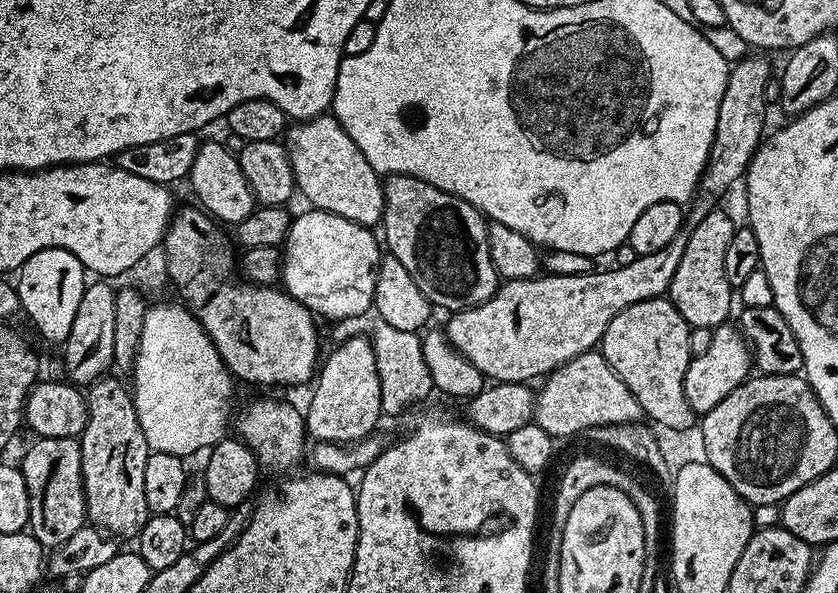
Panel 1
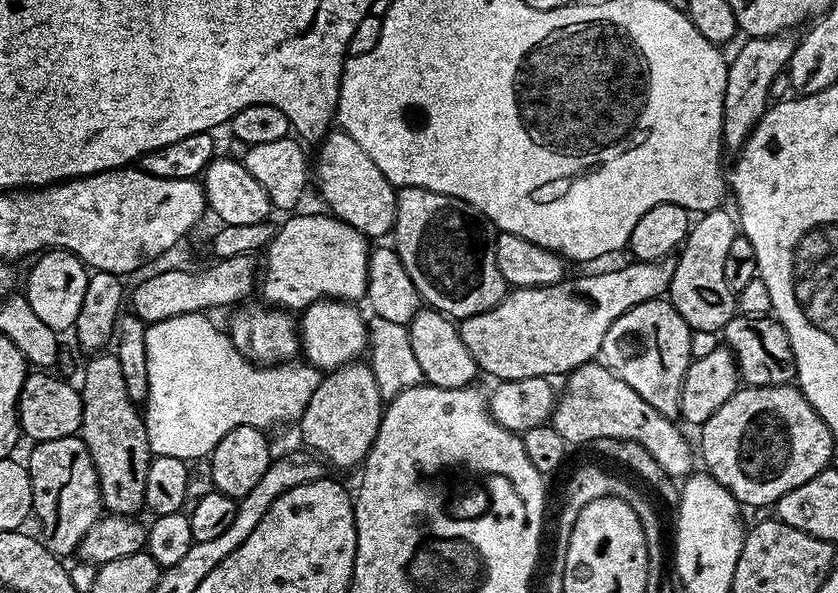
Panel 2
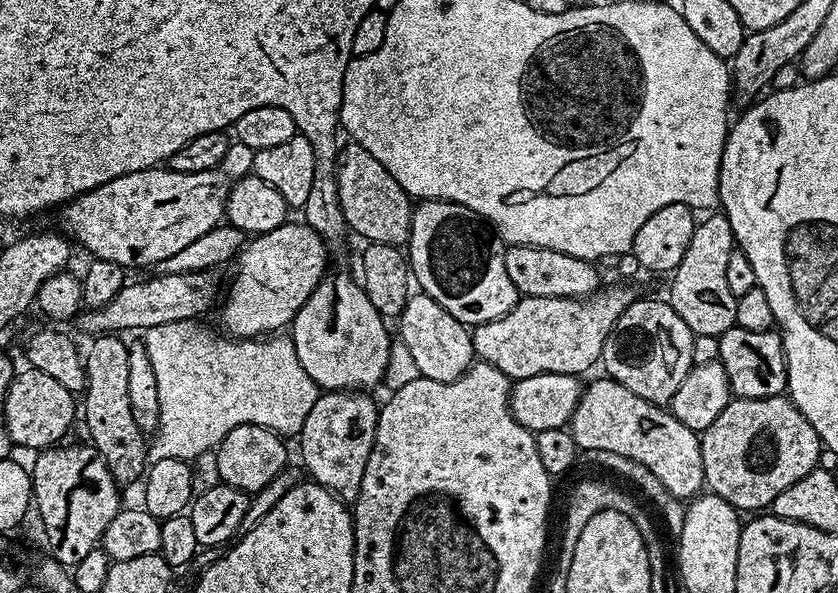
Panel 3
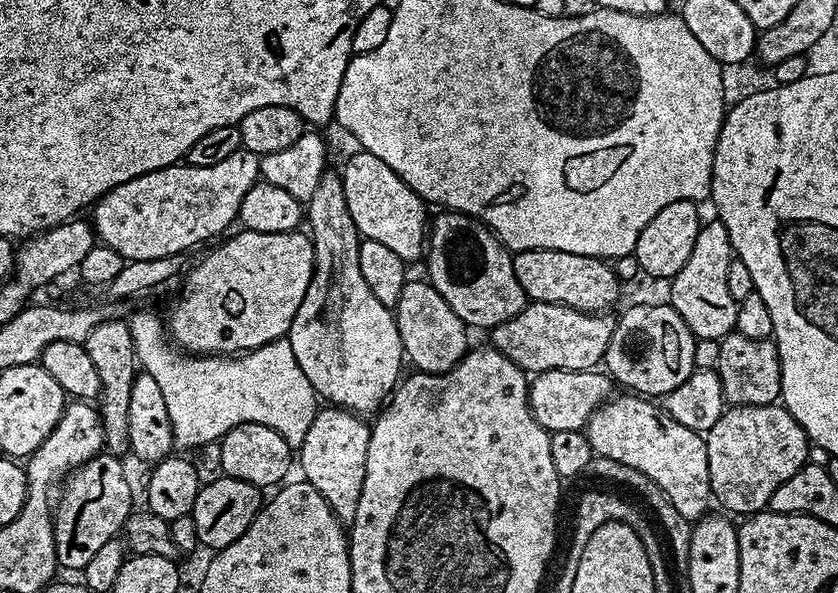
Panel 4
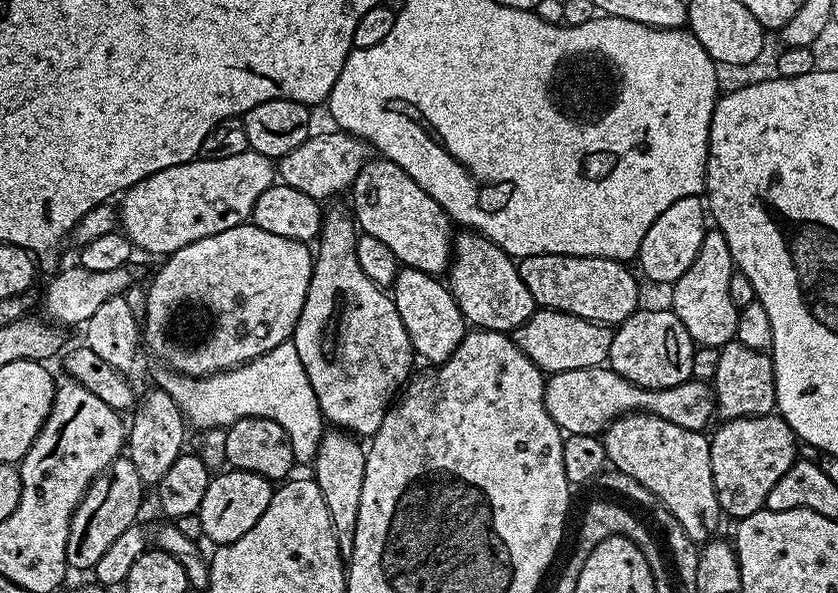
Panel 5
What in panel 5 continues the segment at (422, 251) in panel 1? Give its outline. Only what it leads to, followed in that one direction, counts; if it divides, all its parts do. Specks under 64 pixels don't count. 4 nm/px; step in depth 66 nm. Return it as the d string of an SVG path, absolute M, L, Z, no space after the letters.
M475 230L461 231L461 236L451 241L450 263L446 269L446 283L452 297L458 302L465 321L469 325L485 332L515 333L530 317L538 311L536 300L526 290L526 282L522 282L517 261L504 252L494 242L490 242L485 236Z

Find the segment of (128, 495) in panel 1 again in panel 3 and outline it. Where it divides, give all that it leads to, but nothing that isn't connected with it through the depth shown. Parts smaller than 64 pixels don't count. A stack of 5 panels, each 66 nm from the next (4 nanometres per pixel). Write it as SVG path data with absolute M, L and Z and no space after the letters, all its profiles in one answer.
M116 334L97 335L91 341L93 344L89 346L88 353L87 350L83 353L87 387L82 392L82 420L84 416L84 424L88 427L87 439L104 455L104 461L116 481L139 481L145 475L150 448L145 432L138 422L134 422L134 413L130 411L128 344L120 340L123 339Z

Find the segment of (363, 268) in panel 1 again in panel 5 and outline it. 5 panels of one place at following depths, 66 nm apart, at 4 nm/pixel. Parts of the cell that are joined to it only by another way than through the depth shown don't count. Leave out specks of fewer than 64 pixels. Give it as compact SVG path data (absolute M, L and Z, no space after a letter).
M245 222L230 230L222 230L213 236L190 242L165 259L168 261L157 270L156 277L153 278L152 285L148 288L148 297L144 300L144 312L142 308L143 343L146 348L148 344L149 350L160 359L159 363L163 367L173 372L179 372L182 376L212 376L215 372L227 372L229 368L248 364L254 358L258 358L285 343L291 337L292 331L296 329L296 323L300 317L300 306L304 303L306 290L310 286L313 259L313 249L305 241L282 238L278 234L269 234L251 222Z

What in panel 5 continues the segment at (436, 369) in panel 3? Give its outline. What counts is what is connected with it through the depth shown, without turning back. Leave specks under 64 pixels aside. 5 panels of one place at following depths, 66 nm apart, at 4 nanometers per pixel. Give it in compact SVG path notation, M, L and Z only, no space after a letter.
M401 267L396 273L396 283L392 285L390 295L402 318L402 326L406 326L413 353L419 359L421 356L422 359L428 360L424 362L432 366L450 359L462 342L466 321L447 283L431 272Z

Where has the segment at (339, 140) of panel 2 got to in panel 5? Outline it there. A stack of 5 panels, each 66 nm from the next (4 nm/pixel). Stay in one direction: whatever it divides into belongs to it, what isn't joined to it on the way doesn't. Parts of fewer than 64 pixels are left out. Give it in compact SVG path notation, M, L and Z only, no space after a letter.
M383 158L377 161L377 164L369 162L362 166L350 189L351 211L359 231L390 246L403 267L443 273L450 263L448 213L418 186L418 182L414 182L414 178L410 178L410 174L406 174L406 170L402 170L402 166Z

